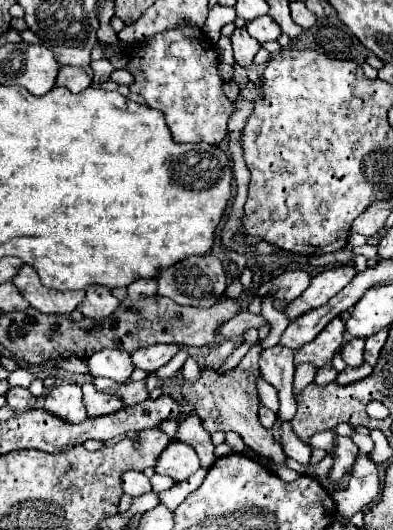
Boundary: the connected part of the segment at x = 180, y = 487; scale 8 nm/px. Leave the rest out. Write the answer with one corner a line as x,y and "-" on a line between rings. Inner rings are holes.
200,468
200,470
198,470
196,474
192,474
188,480
176,482
172,488
160,492
160,502
166,504
170,510
174,510
192,490
196,490
196,488
202,484
204,476
206,476
206,468

